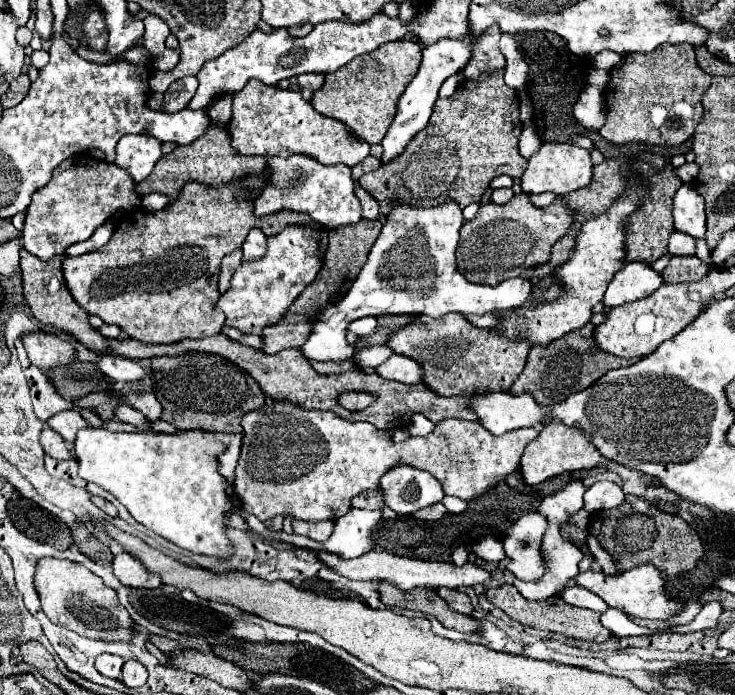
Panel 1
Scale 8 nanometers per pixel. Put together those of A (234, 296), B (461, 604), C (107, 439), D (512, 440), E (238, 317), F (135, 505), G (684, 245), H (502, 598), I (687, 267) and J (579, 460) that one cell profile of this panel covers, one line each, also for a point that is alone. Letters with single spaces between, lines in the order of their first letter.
A E
B
C F
D
G
H
I
J

